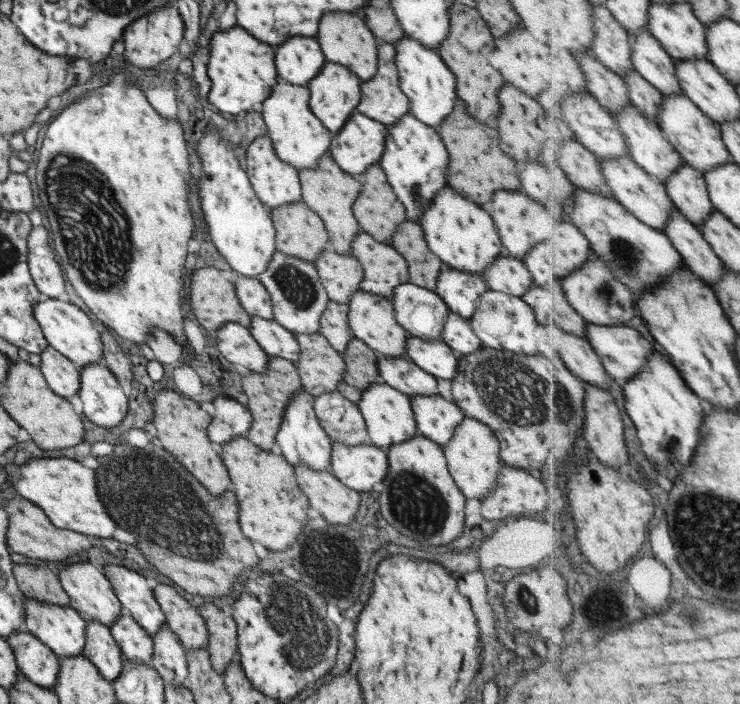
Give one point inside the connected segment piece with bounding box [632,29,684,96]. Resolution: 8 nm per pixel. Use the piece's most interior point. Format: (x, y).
(651, 60)

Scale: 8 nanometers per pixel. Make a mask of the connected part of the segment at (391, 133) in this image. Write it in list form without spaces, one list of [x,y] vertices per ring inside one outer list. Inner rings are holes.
[[[410,113],[403,114],[395,124],[388,126],[383,152],[377,162],[384,172],[387,184],[403,205],[405,214],[411,222],[423,216],[431,198],[448,186],[447,151],[433,127],[419,122]]]

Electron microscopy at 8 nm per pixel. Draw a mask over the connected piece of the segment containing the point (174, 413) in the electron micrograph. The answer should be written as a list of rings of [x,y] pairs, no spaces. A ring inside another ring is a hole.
[[[161,388],[157,396],[153,398],[151,406],[154,409],[154,416],[151,423],[157,432],[156,436],[161,442],[162,448],[171,454],[180,465],[195,478],[213,496],[221,496],[223,492],[231,490],[227,469],[221,462],[221,457],[211,446],[211,441],[207,438],[205,428],[209,426],[212,418],[201,410],[198,404],[181,395],[179,392]]]

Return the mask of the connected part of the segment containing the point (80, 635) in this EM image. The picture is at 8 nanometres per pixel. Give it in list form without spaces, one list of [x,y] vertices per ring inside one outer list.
[[[23,598],[24,630],[51,649],[56,657],[80,656],[85,644],[85,621],[69,606]]]

